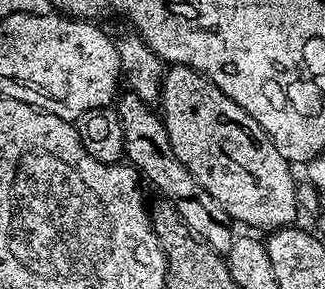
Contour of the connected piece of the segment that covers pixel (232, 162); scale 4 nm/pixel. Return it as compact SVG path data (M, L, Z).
M168 66L163 76L161 118L177 161L201 181L232 221L244 223L247 229L260 227L264 233L296 222L301 206L292 164L281 157L265 129L237 101L225 97L213 81L192 67Z

